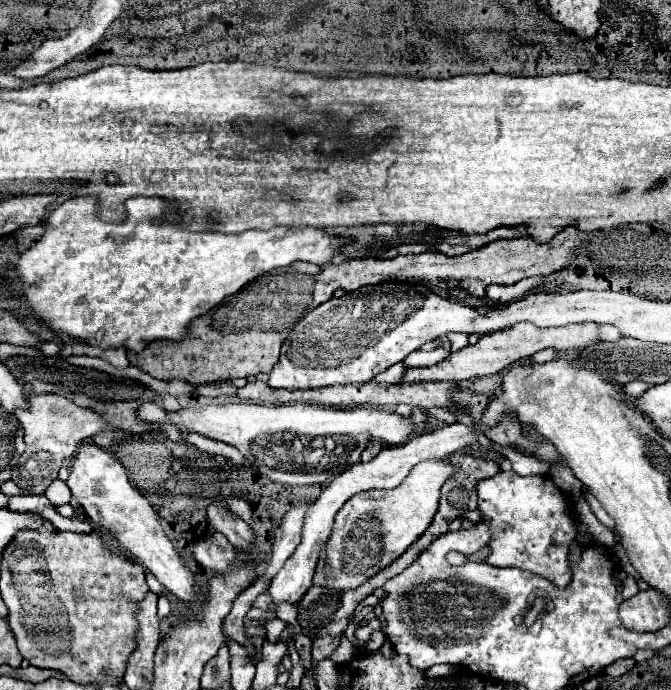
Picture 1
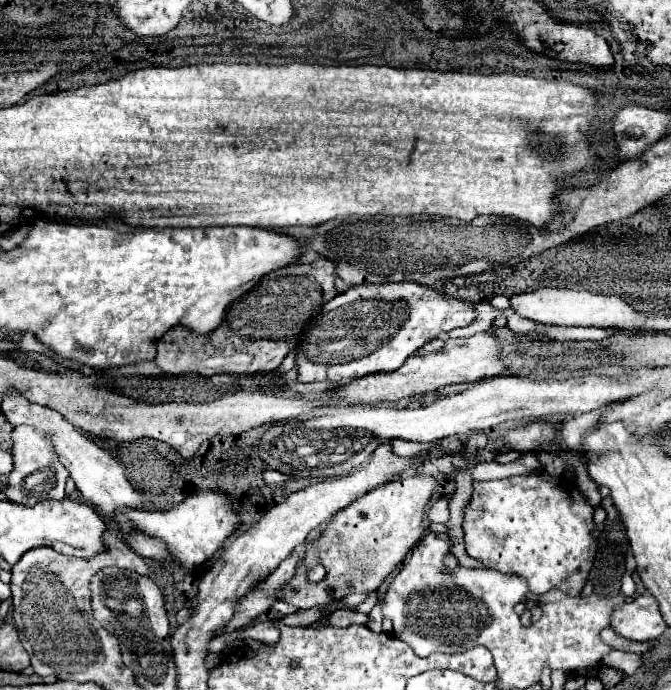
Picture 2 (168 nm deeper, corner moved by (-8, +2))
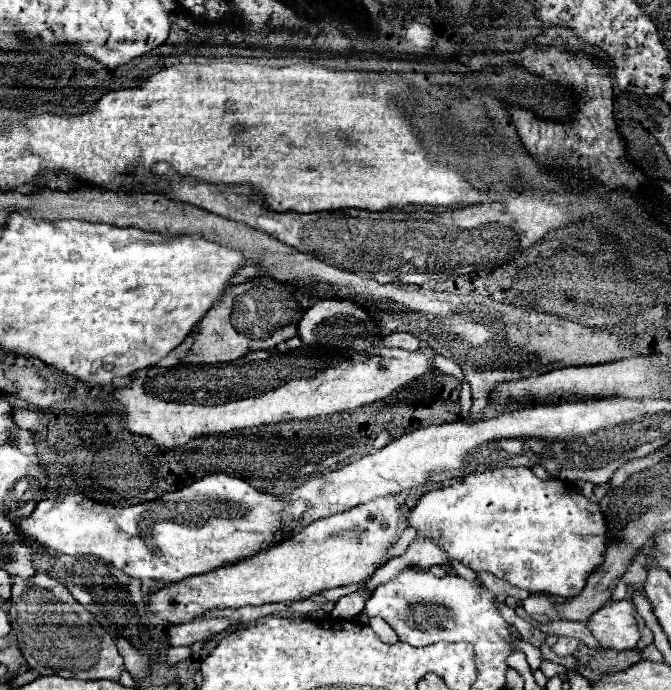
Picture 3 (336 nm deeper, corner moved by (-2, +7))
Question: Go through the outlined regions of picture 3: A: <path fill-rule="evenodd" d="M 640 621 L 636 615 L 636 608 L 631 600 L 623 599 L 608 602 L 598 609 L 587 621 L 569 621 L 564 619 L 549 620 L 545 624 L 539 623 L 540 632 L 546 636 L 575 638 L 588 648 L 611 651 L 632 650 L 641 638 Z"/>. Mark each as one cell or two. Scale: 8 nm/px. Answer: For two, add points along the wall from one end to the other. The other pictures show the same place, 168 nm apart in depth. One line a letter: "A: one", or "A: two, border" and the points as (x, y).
A: two, border (586, 621), (585, 627), (597, 641), (600, 648)

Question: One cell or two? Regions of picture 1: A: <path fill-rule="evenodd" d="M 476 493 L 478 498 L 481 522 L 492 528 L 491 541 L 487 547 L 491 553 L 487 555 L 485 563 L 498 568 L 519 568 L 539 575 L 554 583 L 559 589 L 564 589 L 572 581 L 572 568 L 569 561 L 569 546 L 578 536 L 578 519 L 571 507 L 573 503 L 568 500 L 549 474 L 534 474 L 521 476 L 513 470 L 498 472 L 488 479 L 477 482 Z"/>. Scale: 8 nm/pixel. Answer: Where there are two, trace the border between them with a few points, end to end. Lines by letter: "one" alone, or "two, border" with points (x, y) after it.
A: one

